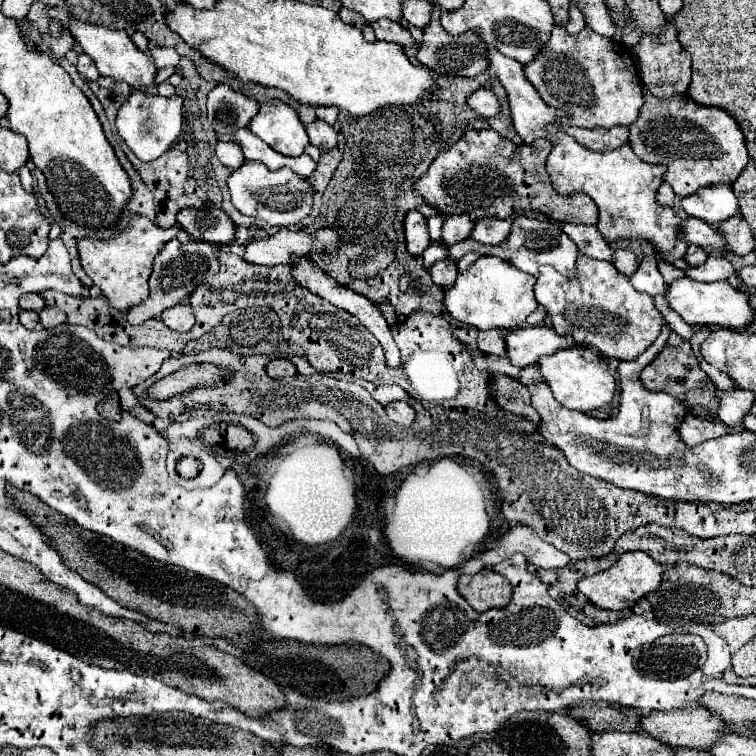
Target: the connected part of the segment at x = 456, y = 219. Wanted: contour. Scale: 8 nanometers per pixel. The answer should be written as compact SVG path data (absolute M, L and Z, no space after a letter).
M451 215L445 219L443 229L441 229L441 239L445 245L453 245L459 241L465 241L471 235L473 221L467 219L467 215Z

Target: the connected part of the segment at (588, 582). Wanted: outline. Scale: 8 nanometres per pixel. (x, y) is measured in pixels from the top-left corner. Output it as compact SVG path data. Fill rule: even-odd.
M629 551L629 553L623 553L611 569L581 579L577 587L579 587L579 593L583 593L599 609L621 611L621 609L633 607L647 593L657 591L661 585L661 575L663 575L661 563L651 559L645 551Z

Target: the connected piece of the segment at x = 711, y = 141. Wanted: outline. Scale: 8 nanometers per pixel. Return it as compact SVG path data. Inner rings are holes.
M643 89L643 95L645 95L645 105L641 107L637 121L629 125L629 145L641 161L667 167L663 181L673 187L675 195L687 197L687 195L693 195L697 189L715 185L715 183L731 185L739 177L739 173L747 165L747 147L745 147L745 137L743 137L737 121L727 111L723 111L719 107L697 105L687 95L659 99L655 95L651 95L647 89Z

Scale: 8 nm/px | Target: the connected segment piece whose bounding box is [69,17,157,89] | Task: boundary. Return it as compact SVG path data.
M73 17L69 23L69 31L71 31L73 39L81 45L83 53L87 53L95 61L101 75L111 77L115 81L125 81L135 89L145 87L145 85L153 85L155 73L157 73L153 57L149 53L139 51L125 31L115 31L115 29L105 27L105 25L91 25L91 23L73 19Z

